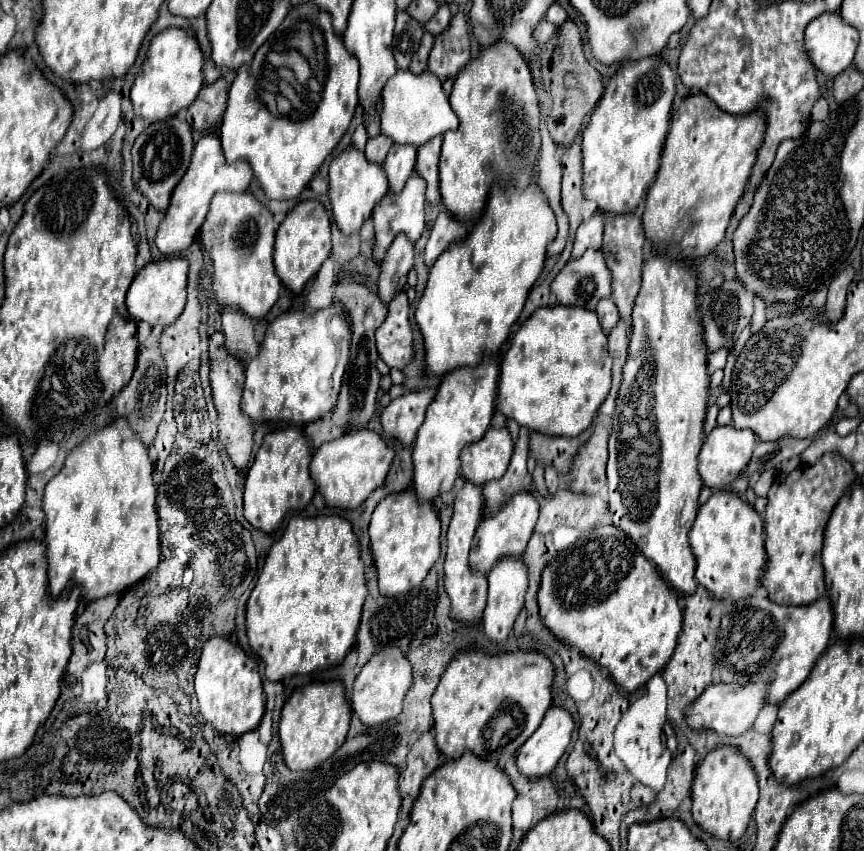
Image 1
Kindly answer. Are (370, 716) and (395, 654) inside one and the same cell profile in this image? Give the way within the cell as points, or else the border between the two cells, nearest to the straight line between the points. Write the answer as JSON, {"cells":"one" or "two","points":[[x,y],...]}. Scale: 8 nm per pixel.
{"cells":"one","points":[[384,687]]}

